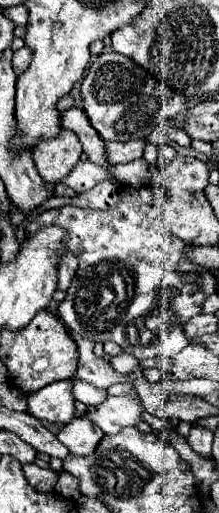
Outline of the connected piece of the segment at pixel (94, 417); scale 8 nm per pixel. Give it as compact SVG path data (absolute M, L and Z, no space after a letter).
M108 396L96 410L88 410L86 416L102 428L104 434L118 434L126 426L136 426L142 422L144 404L136 396Z

